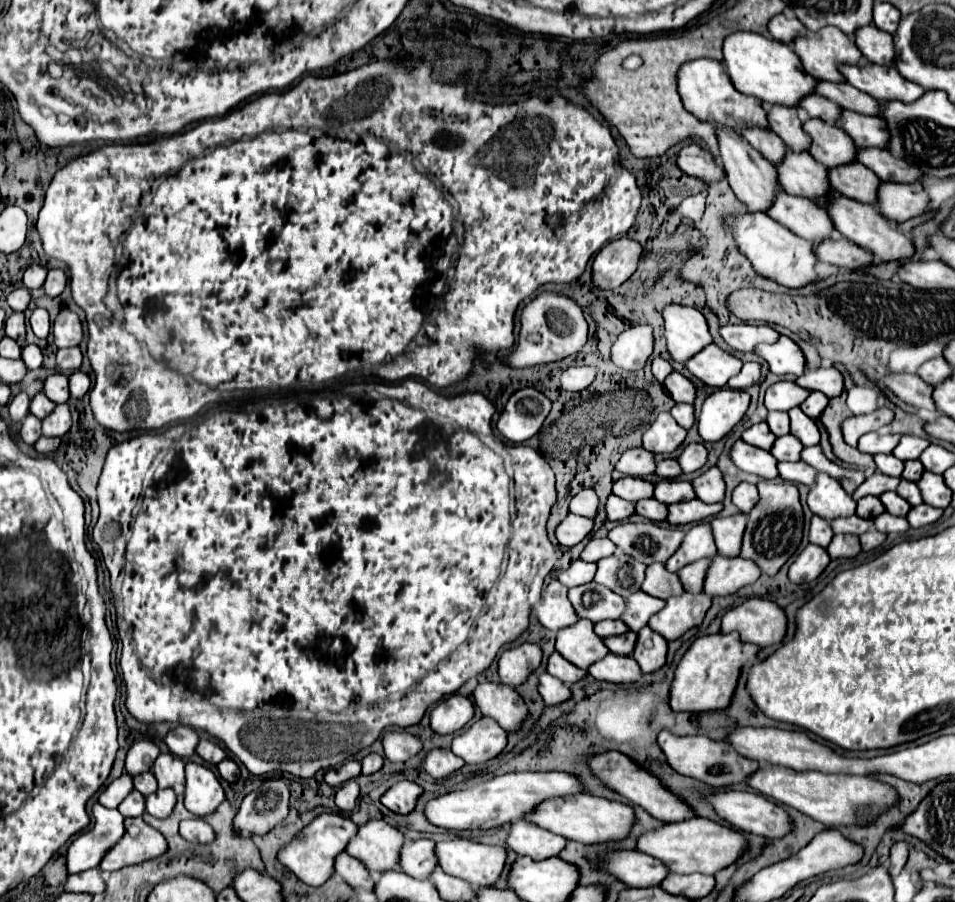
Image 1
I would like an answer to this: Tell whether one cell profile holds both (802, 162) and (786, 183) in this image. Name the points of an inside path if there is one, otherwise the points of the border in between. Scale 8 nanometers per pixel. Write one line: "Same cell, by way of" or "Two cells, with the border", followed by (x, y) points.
Same cell, by way of (799, 175)

